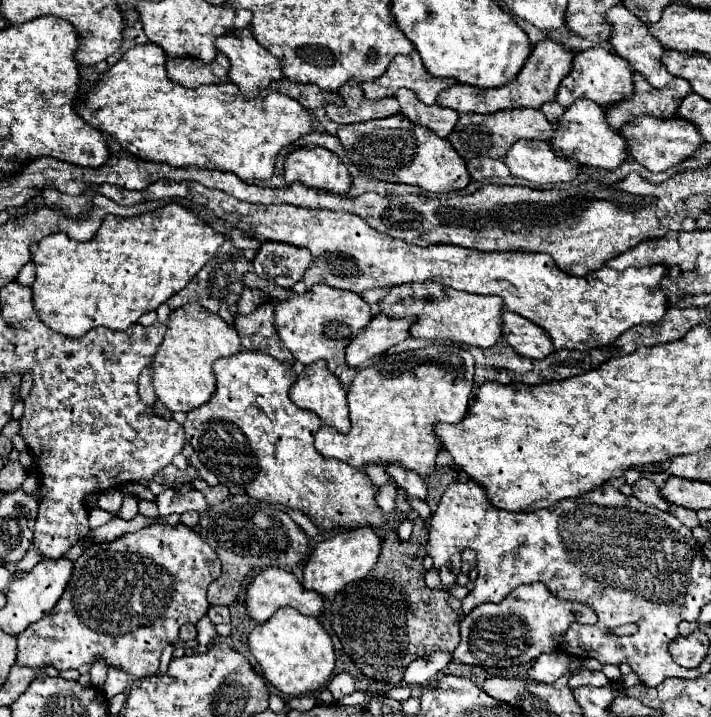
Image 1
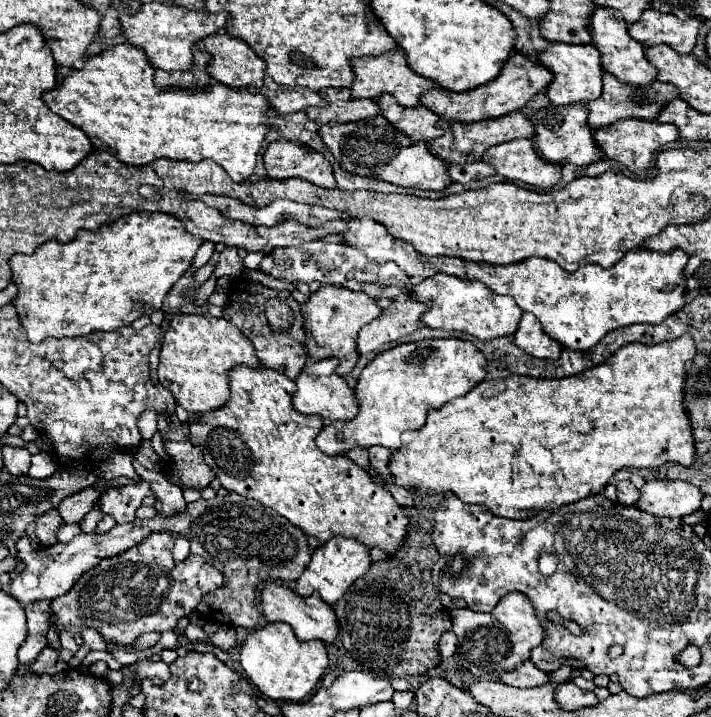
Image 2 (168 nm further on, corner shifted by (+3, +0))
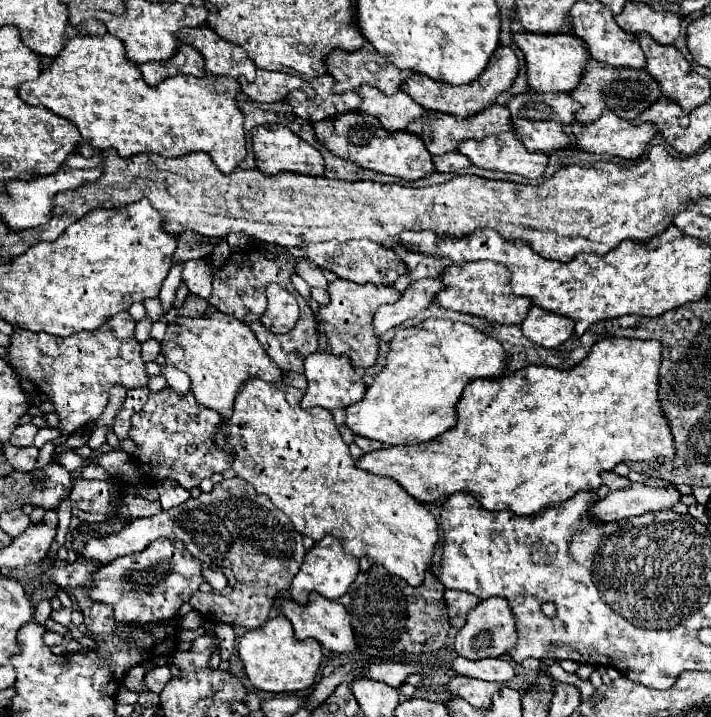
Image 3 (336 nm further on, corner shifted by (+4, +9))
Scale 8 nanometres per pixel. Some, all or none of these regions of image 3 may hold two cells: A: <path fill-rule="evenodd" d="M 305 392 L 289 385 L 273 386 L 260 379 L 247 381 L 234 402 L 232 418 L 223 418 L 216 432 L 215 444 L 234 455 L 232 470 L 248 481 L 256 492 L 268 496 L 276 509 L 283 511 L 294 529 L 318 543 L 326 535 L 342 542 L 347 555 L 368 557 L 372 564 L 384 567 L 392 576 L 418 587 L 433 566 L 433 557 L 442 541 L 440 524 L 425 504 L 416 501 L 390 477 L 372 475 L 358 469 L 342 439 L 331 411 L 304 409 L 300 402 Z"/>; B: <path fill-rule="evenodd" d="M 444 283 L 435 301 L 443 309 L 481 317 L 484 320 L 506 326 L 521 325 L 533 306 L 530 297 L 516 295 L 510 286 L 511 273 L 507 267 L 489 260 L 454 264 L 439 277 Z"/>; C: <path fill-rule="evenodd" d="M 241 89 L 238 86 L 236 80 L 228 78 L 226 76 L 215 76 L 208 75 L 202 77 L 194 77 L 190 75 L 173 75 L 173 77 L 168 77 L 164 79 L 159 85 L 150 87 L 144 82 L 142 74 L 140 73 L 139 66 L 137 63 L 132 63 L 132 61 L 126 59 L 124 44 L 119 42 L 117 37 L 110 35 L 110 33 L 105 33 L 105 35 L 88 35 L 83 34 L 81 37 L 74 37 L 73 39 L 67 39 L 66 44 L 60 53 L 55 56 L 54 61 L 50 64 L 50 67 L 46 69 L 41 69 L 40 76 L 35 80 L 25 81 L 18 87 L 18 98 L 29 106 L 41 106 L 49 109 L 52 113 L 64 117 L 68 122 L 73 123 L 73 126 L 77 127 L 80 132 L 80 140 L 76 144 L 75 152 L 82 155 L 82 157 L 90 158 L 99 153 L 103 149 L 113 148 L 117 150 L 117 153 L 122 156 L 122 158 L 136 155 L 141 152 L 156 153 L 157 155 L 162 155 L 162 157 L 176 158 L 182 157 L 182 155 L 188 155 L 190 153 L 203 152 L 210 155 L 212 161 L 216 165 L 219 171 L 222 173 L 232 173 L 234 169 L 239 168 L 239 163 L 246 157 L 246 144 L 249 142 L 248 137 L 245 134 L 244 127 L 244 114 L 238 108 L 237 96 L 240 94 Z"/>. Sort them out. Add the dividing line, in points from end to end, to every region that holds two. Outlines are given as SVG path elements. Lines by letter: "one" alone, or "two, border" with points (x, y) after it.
A: one
B: one
C: one

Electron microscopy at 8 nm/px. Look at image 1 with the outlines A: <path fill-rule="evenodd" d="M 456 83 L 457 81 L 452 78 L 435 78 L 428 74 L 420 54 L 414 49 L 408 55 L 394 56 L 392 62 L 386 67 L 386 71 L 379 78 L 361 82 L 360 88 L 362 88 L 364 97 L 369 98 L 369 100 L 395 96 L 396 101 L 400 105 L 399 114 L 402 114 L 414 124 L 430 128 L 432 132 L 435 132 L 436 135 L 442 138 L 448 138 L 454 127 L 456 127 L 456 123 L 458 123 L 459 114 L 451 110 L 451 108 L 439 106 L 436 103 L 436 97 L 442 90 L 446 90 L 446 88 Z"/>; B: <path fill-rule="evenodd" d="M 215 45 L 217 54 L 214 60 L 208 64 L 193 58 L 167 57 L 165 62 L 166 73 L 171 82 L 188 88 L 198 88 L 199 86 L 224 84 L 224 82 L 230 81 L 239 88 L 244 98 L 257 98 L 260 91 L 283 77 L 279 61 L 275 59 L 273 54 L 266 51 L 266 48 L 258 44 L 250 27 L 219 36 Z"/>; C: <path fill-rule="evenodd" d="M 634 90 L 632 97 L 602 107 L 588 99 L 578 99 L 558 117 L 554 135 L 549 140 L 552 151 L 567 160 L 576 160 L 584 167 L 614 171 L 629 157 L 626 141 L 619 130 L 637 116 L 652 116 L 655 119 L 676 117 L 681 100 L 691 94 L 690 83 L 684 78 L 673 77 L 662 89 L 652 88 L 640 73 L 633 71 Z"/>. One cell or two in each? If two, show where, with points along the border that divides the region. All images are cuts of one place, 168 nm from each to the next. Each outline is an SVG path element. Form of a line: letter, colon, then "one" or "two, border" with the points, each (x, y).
A: two, border (394, 95), (400, 87), (405, 87), (422, 102), (427, 104), (435, 103)
B: two, border (217, 51), (219, 50), (229, 61), (229, 80)
C: two, border (607, 107), (605, 110), (605, 121), (618, 131)

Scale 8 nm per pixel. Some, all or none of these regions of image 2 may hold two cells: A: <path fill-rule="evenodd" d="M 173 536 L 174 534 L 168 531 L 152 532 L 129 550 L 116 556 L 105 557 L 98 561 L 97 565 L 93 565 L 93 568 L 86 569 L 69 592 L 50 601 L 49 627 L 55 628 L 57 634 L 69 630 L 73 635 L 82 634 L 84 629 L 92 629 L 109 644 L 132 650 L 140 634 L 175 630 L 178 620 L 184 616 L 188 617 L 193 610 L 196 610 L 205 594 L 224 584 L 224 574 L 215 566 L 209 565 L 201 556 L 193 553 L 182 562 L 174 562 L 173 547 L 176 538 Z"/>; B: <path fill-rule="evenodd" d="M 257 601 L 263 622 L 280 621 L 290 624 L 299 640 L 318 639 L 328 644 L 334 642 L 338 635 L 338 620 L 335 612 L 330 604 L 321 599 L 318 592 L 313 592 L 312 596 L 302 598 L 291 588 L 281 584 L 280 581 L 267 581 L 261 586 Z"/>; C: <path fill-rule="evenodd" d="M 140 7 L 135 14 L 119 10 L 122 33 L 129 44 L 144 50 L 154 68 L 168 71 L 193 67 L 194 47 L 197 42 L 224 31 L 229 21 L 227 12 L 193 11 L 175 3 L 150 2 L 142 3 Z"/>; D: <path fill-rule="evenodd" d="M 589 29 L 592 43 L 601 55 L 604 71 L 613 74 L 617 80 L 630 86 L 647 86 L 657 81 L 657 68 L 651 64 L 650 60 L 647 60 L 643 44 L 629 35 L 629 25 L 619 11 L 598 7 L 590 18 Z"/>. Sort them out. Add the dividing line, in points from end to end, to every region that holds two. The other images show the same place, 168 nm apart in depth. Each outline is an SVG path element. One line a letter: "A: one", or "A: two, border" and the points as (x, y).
A: one
B: one
C: one
D: one

